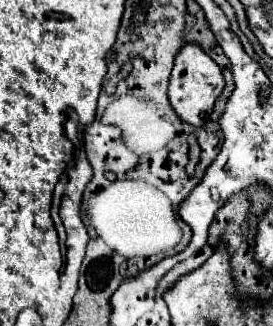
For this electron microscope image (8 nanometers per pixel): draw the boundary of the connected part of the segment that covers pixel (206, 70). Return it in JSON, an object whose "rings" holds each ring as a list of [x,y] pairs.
{"rings":[[[186,44],[178,52],[174,68],[172,68],[168,98],[170,98],[172,108],[184,122],[188,122],[192,126],[204,126],[210,120],[210,114],[214,112],[214,102],[224,92],[224,86],[226,86],[226,82],[224,82],[220,66],[206,52],[202,52],[200,46]]]}

